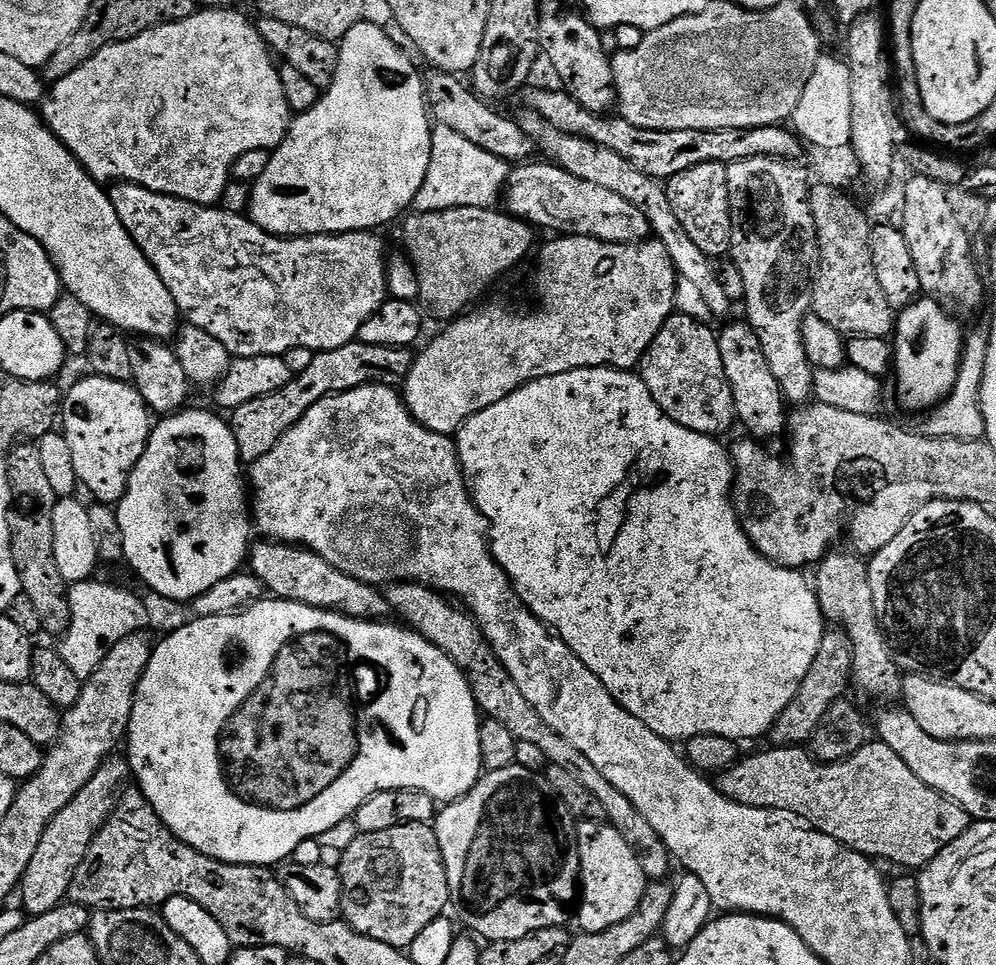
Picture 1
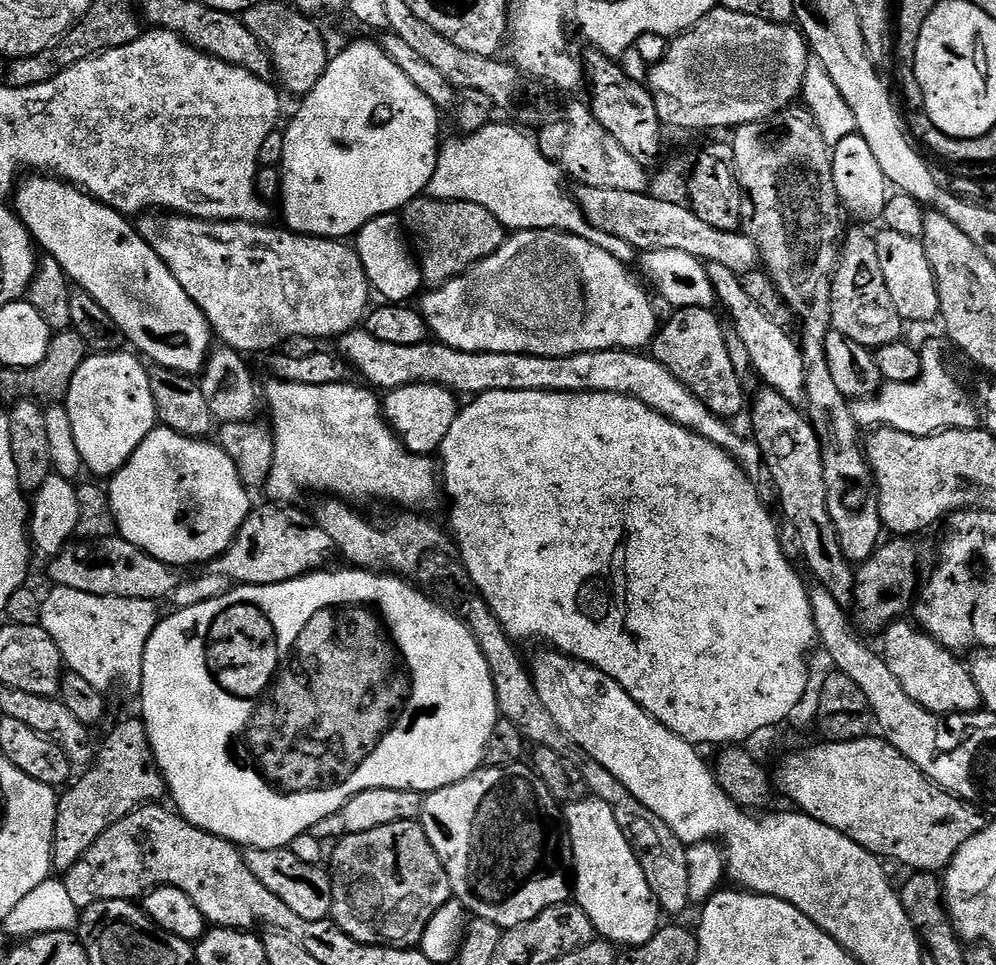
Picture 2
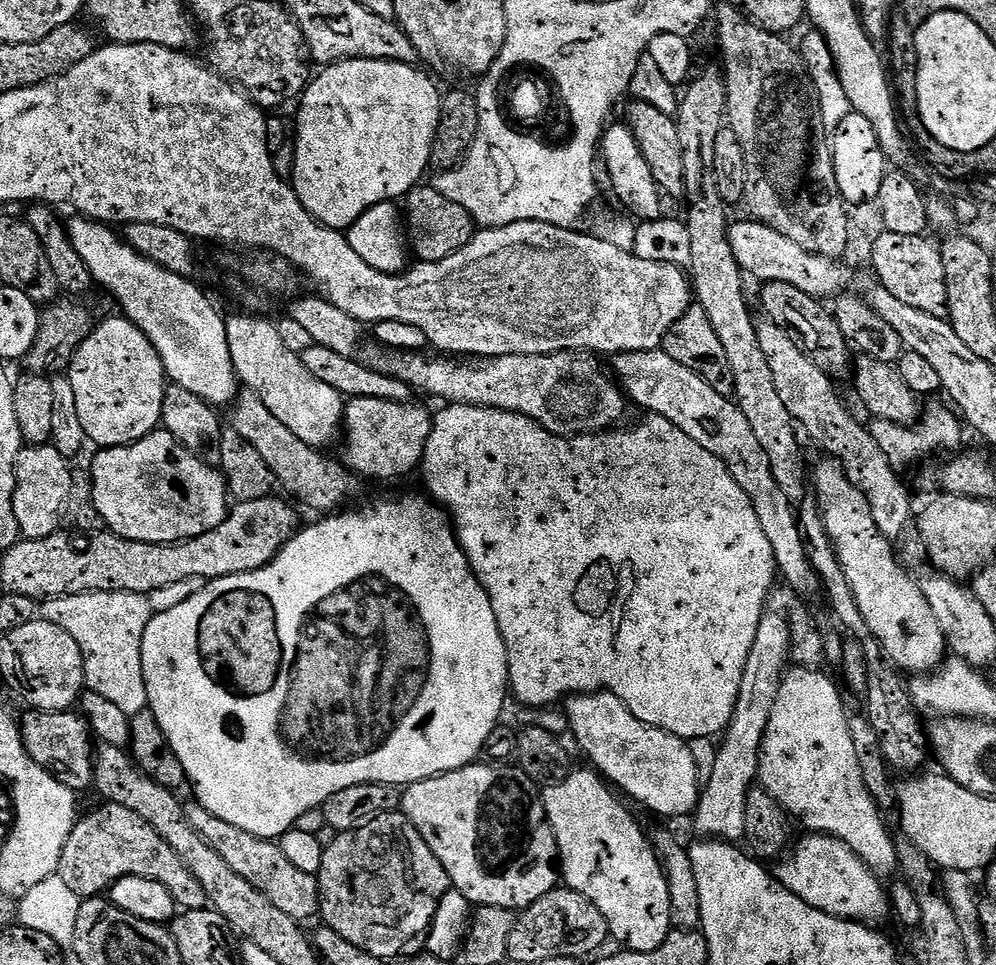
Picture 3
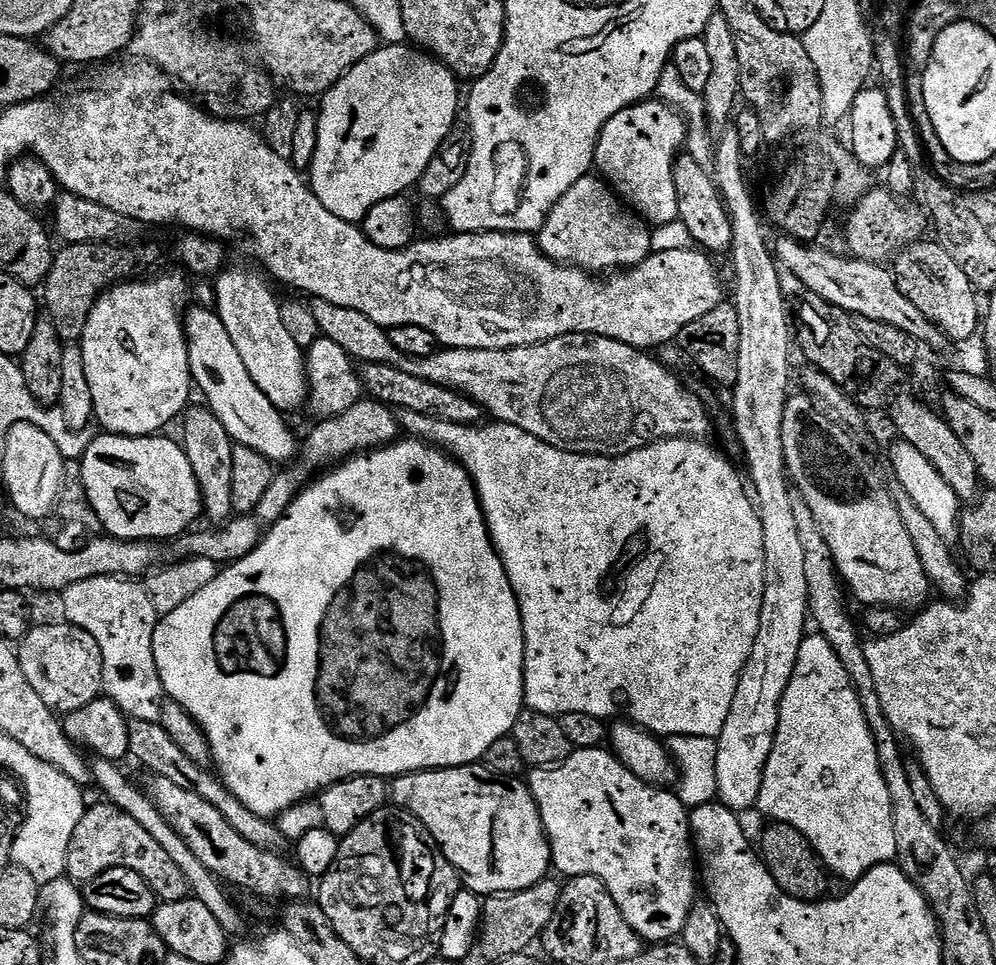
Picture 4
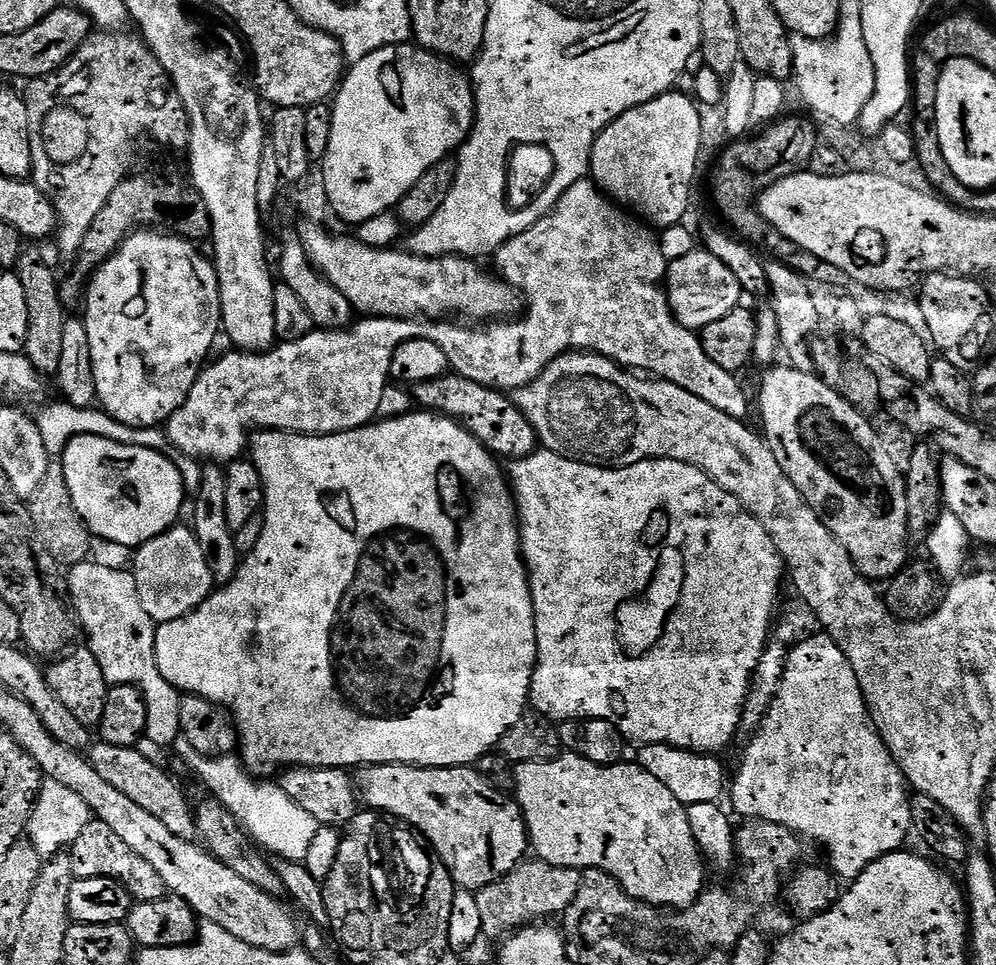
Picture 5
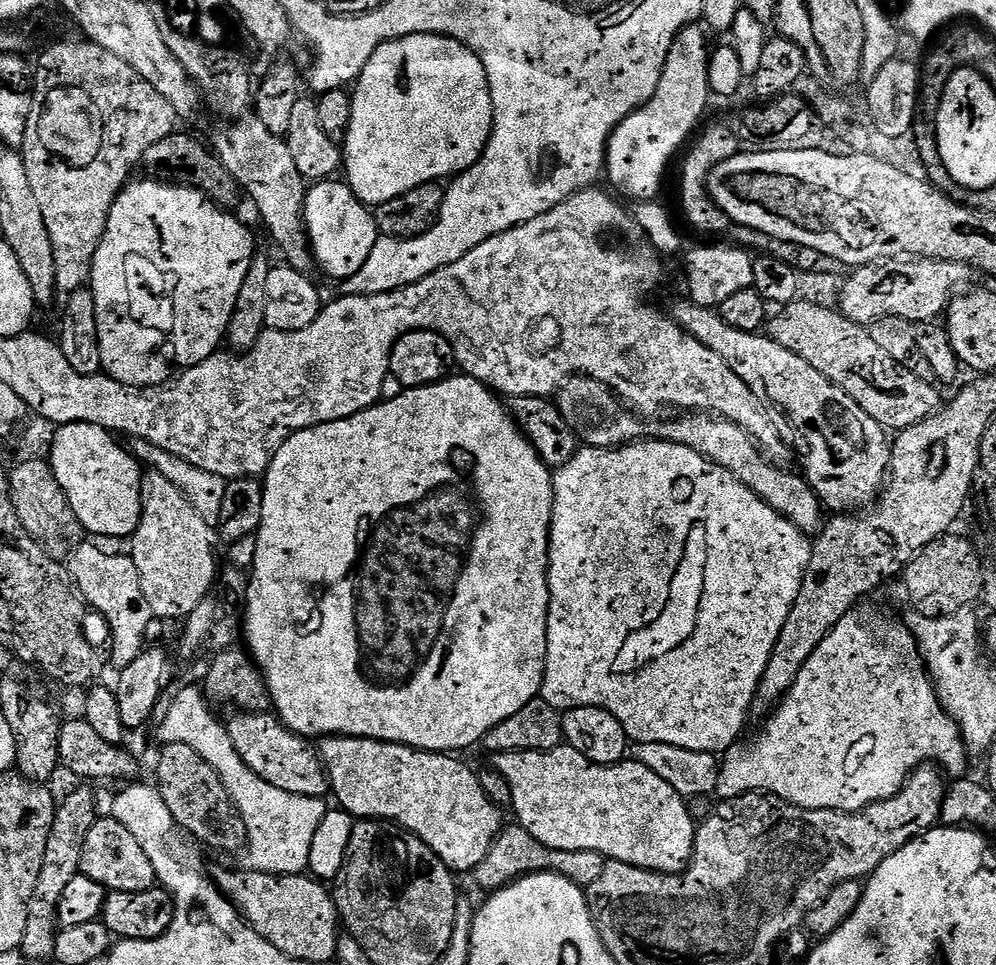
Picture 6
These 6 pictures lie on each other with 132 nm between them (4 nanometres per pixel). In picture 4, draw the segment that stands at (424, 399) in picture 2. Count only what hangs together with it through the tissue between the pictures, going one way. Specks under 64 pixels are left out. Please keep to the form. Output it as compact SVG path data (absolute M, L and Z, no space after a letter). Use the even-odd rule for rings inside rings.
M362 398L357 404L350 406L350 410L316 422L320 424L313 426L308 441L305 444L303 441L302 447L299 449L298 461L300 460L300 464L293 463L288 466L293 466L293 468L288 468L285 472L277 471L276 477L272 479L269 489L262 497L262 502L258 502L254 513L257 521L264 526L278 523L288 513L289 506L296 501L296 497L300 495L305 485L321 470L331 469L354 456L396 443L401 435L400 424L396 421L396 416L397 413L388 405L379 404L371 398Z

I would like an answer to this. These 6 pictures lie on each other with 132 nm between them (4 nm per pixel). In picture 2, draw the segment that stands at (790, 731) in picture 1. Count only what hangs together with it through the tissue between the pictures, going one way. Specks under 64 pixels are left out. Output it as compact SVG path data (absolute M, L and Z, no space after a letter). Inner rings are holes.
M892 538L889 541L889 544L888 541L881 543L880 547L876 549L876 553L855 569L854 611L856 610L856 616L854 612L854 624L861 633L863 631L883 633L884 629L899 617L896 616L899 612L904 612L907 608L909 611L914 600L914 593L918 588L918 580L916 584L916 548L912 545L913 541L908 538Z

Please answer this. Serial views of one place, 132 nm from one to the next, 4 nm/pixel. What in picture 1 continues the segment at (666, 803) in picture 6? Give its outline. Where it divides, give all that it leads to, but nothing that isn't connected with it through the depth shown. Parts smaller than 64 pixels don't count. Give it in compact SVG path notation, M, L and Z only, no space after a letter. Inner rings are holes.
M588 818L576 829L580 851L580 882L582 895L578 900L578 926L580 932L601 932L626 922L646 887L646 877L636 857L636 851L618 834L618 830L607 822L599 824L596 818Z

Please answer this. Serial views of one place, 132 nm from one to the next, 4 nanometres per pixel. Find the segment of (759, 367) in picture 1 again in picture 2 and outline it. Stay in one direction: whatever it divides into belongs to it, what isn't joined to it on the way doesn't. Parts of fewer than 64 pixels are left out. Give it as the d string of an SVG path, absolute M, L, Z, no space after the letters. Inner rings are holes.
M764 386L761 387L761 391L757 394L754 404L750 406L750 412L752 408L752 428L754 433L752 433L752 438L756 441L756 444L759 446L761 459L765 464L766 470L768 468L772 480L774 482L774 486L778 492L778 496L780 498L780 504L782 506L782 510L790 522L791 526L794 528L798 540L800 542L800 548L802 550L802 554L808 564L809 570L812 572L813 576L817 579L816 582L823 588L828 589L830 592L830 596L834 598L836 602L838 602L840 608L849 609L855 603L855 588L856 588L856 575L853 568L853 565L846 560L845 556L842 554L842 548L840 543L838 542L837 532L834 530L834 526L832 524L832 519L829 516L829 498L828 491L826 490L826 482L825 482L825 470L822 467L822 456L821 456L821 444L819 436L816 433L815 425L809 420L807 415L802 416L801 409L797 405L791 404L790 402L786 402L786 398L783 398L777 391L774 391L772 388Z

